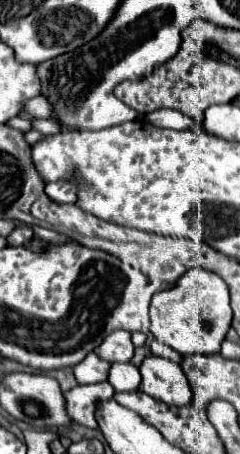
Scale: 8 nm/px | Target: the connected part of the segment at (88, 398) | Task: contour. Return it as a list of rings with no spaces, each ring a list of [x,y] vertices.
[[[103,381],[97,385],[77,385],[71,391],[65,393],[67,401],[67,411],[73,417],[75,423],[85,425],[89,429],[97,429],[95,421],[95,401],[99,399],[111,399],[113,397],[113,387]]]

